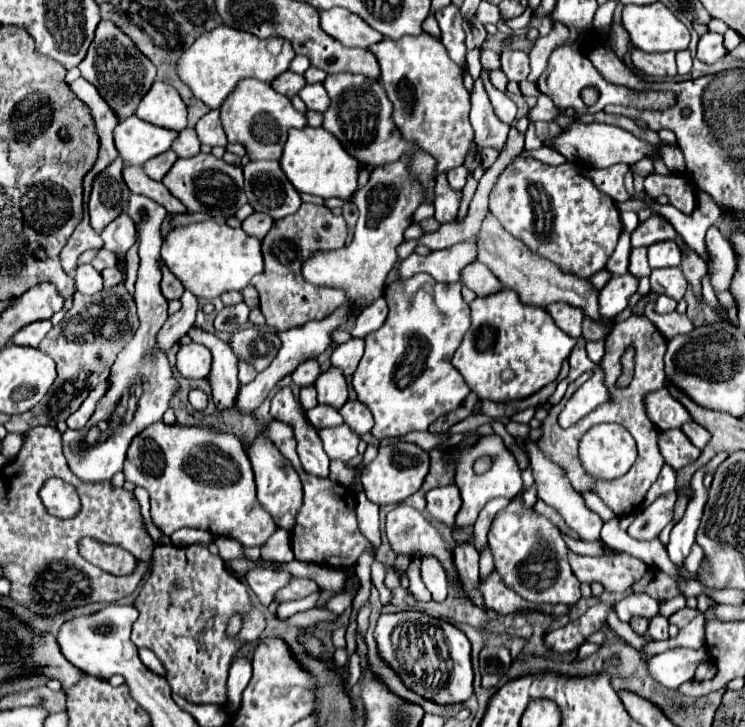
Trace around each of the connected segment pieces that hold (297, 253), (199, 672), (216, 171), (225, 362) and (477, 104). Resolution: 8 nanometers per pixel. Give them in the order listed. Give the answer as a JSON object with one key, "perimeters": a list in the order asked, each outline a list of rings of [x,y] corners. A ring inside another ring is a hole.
{"perimeters":[[[[302,204],[296,214],[276,220],[270,232],[262,238],[262,256],[264,272],[254,276],[250,284],[260,294],[260,310],[266,318],[266,324],[274,330],[298,328],[310,320],[322,320],[330,316],[336,308],[344,304],[342,290],[334,288],[316,288],[304,282],[300,266],[316,250],[342,248],[346,242],[346,220],[334,216],[326,206]]],[[[192,544],[192,546],[154,546],[152,558],[148,564],[148,572],[140,586],[140,596],[136,598],[136,608],[140,610],[140,618],[132,626],[132,642],[138,648],[148,648],[162,661],[167,669],[166,680],[172,693],[176,693],[194,704],[218,704],[226,702],[226,678],[230,660],[236,650],[248,640],[258,640],[266,622],[264,614],[252,608],[246,584],[242,584],[232,572],[228,572],[226,562],[220,556],[212,556],[208,548]],[[234,610],[242,610],[244,622],[242,630],[236,638],[226,636],[226,622]]],[[[196,154],[192,158],[178,158],[164,176],[162,184],[188,208],[188,212],[208,212],[212,218],[228,218],[246,204],[244,176],[240,166],[226,164],[212,154]]],[[[192,328],[190,338],[198,344],[204,344],[212,352],[212,370],[208,374],[208,382],[212,386],[212,402],[218,412],[232,410],[236,406],[236,398],[240,392],[238,382],[238,360],[234,352],[230,352],[228,342],[206,334],[198,328]]],[[[474,82],[472,92],[472,110],[470,110],[470,124],[474,128],[474,140],[480,148],[496,148],[498,152],[504,150],[508,138],[508,126],[498,120],[494,114],[486,92],[482,90],[482,82]]]]}

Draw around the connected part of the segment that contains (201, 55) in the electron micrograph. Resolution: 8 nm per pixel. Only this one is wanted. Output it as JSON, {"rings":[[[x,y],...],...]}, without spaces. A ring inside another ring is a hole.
{"rings":[[[222,24],[194,40],[194,44],[178,58],[176,74],[198,100],[202,100],[210,108],[220,108],[220,104],[230,94],[230,90],[234,90],[238,80],[256,78],[262,82],[272,82],[276,76],[288,70],[288,64],[294,58],[290,42],[284,40],[280,54],[270,54],[266,44],[268,40],[254,38],[254,34],[246,34],[242,30],[234,30]]]}

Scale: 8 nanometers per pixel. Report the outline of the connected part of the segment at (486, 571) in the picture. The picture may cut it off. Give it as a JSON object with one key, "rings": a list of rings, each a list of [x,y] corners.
{"rings":[[[486,550],[482,556],[480,556],[480,576],[482,580],[486,580],[494,570],[494,564],[492,564],[492,554],[490,550]]]}

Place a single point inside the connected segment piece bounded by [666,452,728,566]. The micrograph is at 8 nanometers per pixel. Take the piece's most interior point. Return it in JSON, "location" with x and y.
{"location":[682,536]}

